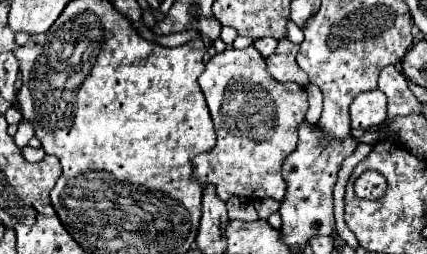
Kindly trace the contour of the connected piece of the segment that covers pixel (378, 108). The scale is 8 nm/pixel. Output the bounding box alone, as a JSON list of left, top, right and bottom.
[351,89,387,129]

